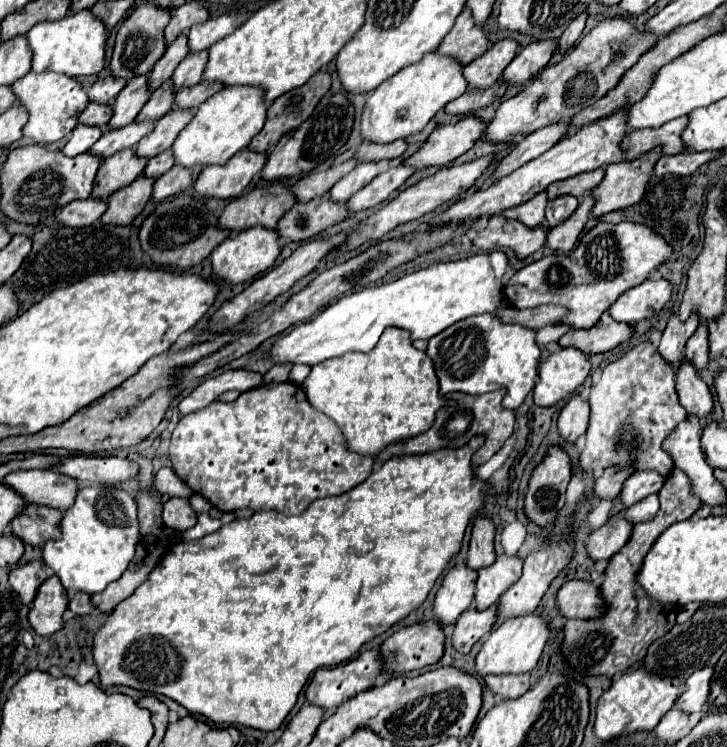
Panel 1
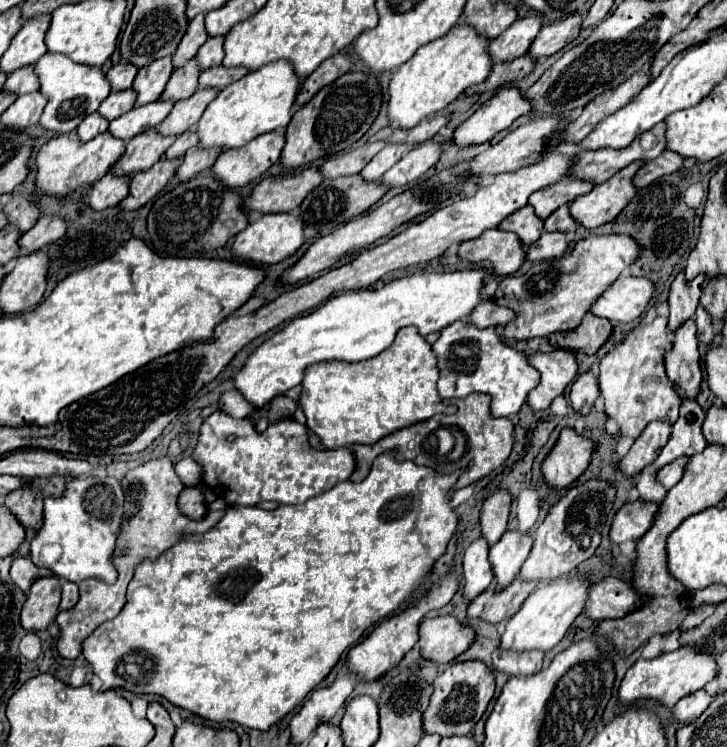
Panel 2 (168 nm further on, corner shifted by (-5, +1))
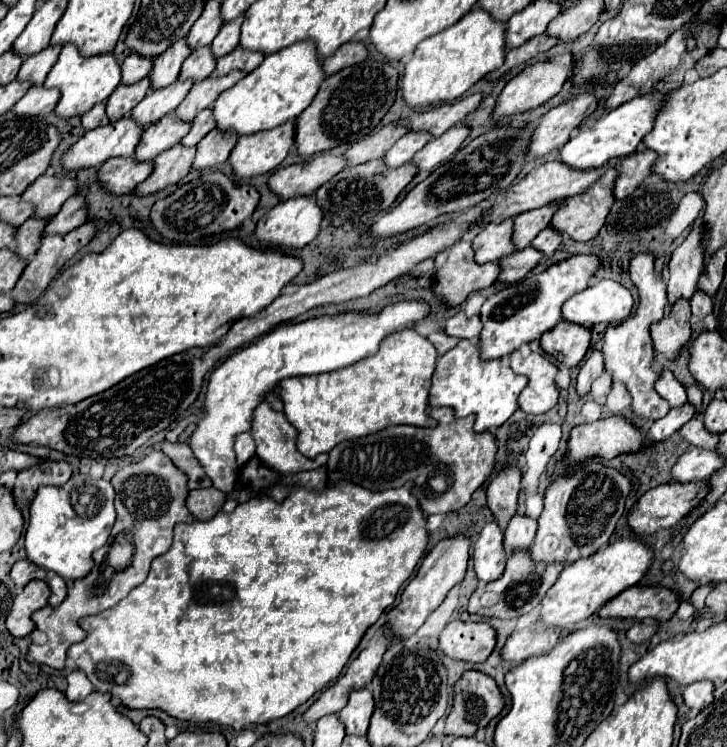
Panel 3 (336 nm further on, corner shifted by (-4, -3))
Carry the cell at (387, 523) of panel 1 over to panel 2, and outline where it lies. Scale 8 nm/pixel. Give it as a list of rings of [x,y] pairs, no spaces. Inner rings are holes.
[[[382,453],[382,455],[378,455],[378,457],[374,459],[372,471],[370,471],[370,475],[368,475],[364,481],[360,481],[360,483],[344,481],[344,483],[336,485],[334,489],[330,489],[330,491],[326,491],[326,493],[320,493],[320,495],[308,499],[308,501],[302,503],[302,505],[280,505],[280,507],[276,507],[274,511],[264,511],[264,509],[260,509],[260,507],[228,507],[226,515],[224,515],[224,517],[220,519],[220,523],[218,523],[216,527],[212,527],[210,531],[198,533],[198,535],[184,535],[180,543],[176,543],[174,547],[170,547],[170,549],[168,549],[166,553],[162,553],[156,561],[144,561],[142,565],[138,565],[138,569],[136,569],[136,573],[134,573],[134,579],[132,579],[130,585],[128,585],[128,601],[126,601],[126,605],[122,607],[122,611],[120,611],[114,619],[104,621],[100,627],[96,627],[96,631],[82,643],[82,653],[84,653],[84,657],[88,659],[88,663],[94,667],[94,673],[100,677],[102,689],[122,687],[122,689],[132,691],[132,693],[154,693],[154,695],[162,695],[162,697],[166,697],[170,703],[178,705],[178,707],[182,707],[182,709],[186,709],[186,711],[192,711],[192,713],[196,713],[196,715],[200,715],[200,717],[204,717],[204,719],[218,721],[218,723],[220,723],[220,721],[236,721],[236,723],[240,723],[240,725],[246,725],[246,727],[252,727],[252,729],[266,731],[266,729],[270,729],[272,725],[276,725],[284,715],[288,715],[292,709],[296,709],[296,707],[306,699],[306,695],[308,695],[308,693],[310,693],[310,691],[312,691],[312,689],[314,689],[314,687],[330,673],[330,669],[336,665],[336,661],[340,659],[340,655],[342,655],[344,651],[348,651],[348,649],[364,635],[364,631],[366,631],[368,627],[378,625],[380,621],[392,617],[392,615],[398,613],[402,607],[406,607],[406,603],[414,601],[418,589],[422,587],[424,579],[430,575],[434,563],[444,555],[446,545],[448,545],[448,541],[452,539],[452,535],[454,535],[454,531],[456,531],[456,527],[458,527],[460,515],[458,515],[456,509],[450,505],[450,491],[452,491],[454,483],[458,481],[460,473],[462,473],[462,469],[460,469],[460,471],[454,471],[454,473],[448,473],[448,475],[442,475],[442,473],[436,473],[436,471],[432,471],[432,469],[428,469],[428,467],[420,467],[420,465],[416,465],[414,461],[398,461],[398,459],[394,459],[392,453]],[[148,655],[152,657],[152,675],[150,675],[150,679],[148,679]]]

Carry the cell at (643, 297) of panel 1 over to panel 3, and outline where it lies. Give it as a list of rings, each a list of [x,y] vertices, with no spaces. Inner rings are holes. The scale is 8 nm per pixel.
[[[601,279],[599,283],[575,293],[571,299],[567,299],[567,303],[563,303],[563,319],[569,323],[575,323],[575,325],[591,327],[595,323],[621,321],[627,315],[631,315],[631,309],[633,309],[633,297],[631,297],[629,289],[625,289],[621,283],[617,283],[613,279]]]

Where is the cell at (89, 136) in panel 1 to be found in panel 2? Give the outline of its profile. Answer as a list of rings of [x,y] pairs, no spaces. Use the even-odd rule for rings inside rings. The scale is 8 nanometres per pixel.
[[[92,113],[78,125],[76,131],[78,131],[78,139],[82,143],[86,143],[86,141],[92,141],[96,135],[104,133],[106,129],[108,129],[108,121],[104,117],[100,117],[98,113]]]

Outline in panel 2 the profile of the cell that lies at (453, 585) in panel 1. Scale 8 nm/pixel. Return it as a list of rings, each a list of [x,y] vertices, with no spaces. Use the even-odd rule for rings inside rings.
[[[480,537],[464,553],[462,571],[464,571],[464,599],[472,601],[478,597],[492,581],[492,567],[488,563],[488,543]]]

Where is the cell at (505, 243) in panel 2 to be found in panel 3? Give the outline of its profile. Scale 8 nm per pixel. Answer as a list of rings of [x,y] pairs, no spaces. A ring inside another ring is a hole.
[[[463,237],[459,243],[453,243],[451,247],[437,253],[437,257],[435,257],[435,287],[433,287],[433,293],[447,307],[457,307],[457,305],[461,305],[465,301],[465,297],[469,293],[481,291],[481,289],[487,289],[489,285],[493,285],[497,275],[499,275],[499,265],[497,263],[487,263],[487,265],[477,265],[475,263],[469,237]]]

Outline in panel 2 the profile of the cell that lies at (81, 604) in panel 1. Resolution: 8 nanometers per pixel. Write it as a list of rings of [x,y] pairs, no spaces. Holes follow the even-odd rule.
[[[64,583],[62,585],[62,603],[60,603],[60,609],[72,609],[78,601],[78,585],[76,583]]]

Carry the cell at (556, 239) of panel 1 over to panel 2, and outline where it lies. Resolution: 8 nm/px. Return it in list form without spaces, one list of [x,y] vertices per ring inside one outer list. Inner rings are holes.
[[[544,233],[534,245],[528,247],[526,259],[530,261],[544,261],[544,259],[556,259],[568,253],[568,239],[566,233]]]

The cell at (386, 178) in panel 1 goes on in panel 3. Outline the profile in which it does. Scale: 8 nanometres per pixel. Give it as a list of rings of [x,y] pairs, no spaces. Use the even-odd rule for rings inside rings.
[[[465,123],[451,127],[441,137],[435,137],[433,141],[429,141],[413,157],[413,163],[417,163],[419,169],[433,169],[433,167],[437,167],[441,161],[451,157],[461,147],[461,143],[467,139],[469,133],[471,133],[471,129]]]

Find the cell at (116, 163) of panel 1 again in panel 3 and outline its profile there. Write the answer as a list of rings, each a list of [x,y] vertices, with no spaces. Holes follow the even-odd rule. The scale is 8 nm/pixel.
[[[175,111],[171,115],[165,115],[163,119],[155,121],[151,127],[145,129],[145,133],[137,145],[137,151],[135,151],[135,159],[153,161],[159,153],[163,153],[165,149],[179,143],[187,135],[189,129],[191,129],[191,123],[181,121],[175,115]]]

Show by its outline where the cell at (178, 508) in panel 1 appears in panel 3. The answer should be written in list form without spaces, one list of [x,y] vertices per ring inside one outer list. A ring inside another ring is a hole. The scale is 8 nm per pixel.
[[[209,487],[209,489],[195,489],[187,497],[187,507],[191,515],[199,521],[207,521],[213,515],[217,515],[223,509],[223,503],[227,499],[227,493]]]

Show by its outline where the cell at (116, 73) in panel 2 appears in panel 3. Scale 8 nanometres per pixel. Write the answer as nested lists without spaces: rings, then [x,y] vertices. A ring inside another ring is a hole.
[[[131,53],[123,63],[123,79],[121,79],[121,83],[125,83],[125,85],[137,83],[139,79],[149,75],[151,67],[153,67],[153,59],[147,59],[147,57],[139,55],[139,53]]]

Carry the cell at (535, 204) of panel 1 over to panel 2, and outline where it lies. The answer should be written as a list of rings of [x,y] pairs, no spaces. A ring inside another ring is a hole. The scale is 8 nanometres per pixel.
[[[526,205],[526,207],[518,209],[514,215],[508,215],[500,223],[500,229],[516,231],[524,245],[532,245],[544,233],[544,221],[534,213],[532,205]]]

